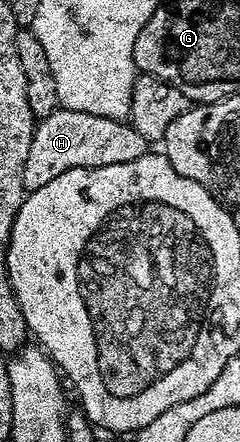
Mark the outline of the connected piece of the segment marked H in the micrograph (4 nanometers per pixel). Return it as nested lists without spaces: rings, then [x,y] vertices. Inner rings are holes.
[[[58,107],[53,114],[36,123],[33,142],[29,142],[29,158],[25,158],[23,187],[27,192],[41,190],[41,186],[53,182],[57,174],[65,174],[65,170],[133,162],[133,158],[141,158],[148,151],[148,140],[141,138],[130,122]]]

